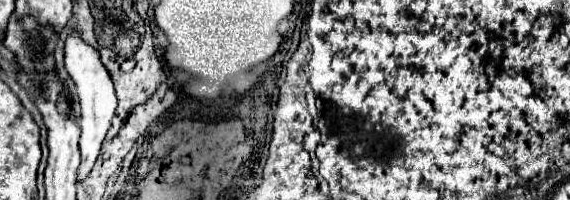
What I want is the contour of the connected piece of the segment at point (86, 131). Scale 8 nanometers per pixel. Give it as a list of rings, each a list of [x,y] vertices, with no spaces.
[[[72,30],[68,40],[66,40],[64,64],[66,64],[66,72],[70,74],[70,78],[76,84],[78,102],[80,102],[80,114],[82,114],[82,118],[80,118],[80,128],[82,128],[82,136],[80,136],[82,164],[78,168],[78,180],[82,180],[82,178],[88,176],[88,172],[92,170],[92,166],[96,162],[96,156],[98,156],[98,152],[102,148],[104,136],[106,136],[106,132],[110,128],[110,122],[114,118],[114,112],[116,112],[116,106],[118,106],[118,98],[116,98],[114,82],[112,82],[108,70],[104,68],[104,64],[100,60],[100,52],[92,44],[84,42],[76,30]]]

